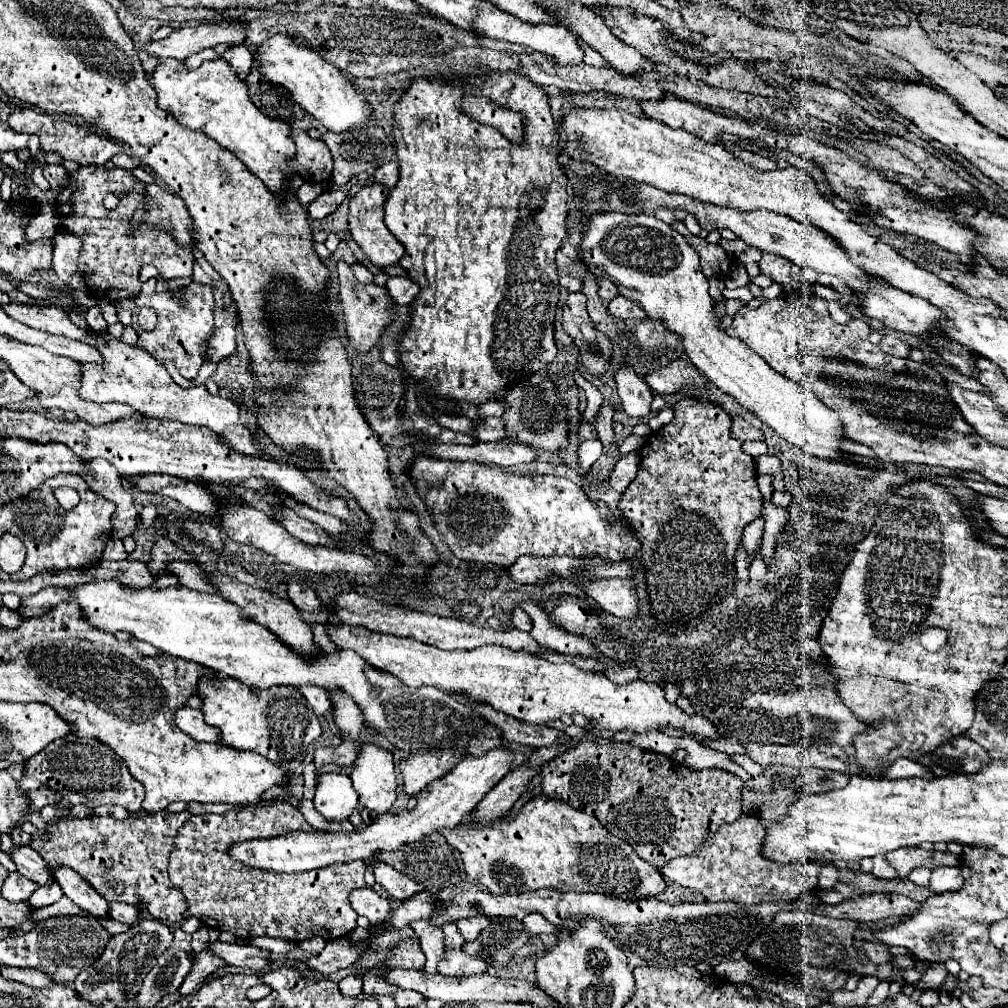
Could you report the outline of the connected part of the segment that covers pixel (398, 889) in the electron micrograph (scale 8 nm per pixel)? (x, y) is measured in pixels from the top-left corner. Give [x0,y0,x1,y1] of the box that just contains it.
[372,859,424,901]

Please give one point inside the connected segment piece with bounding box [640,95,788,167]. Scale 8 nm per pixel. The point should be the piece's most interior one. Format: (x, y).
(678, 114)

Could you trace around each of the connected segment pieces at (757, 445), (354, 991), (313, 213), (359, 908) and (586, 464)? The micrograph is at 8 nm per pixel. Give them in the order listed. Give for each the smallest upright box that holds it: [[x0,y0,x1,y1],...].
[[742,441,768,457],[338,975,362,997],[308,191,346,219],[350,887,390,925],[578,439,604,471]]

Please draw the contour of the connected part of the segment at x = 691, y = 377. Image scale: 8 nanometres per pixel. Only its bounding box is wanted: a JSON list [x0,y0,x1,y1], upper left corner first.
[646,361,706,393]

